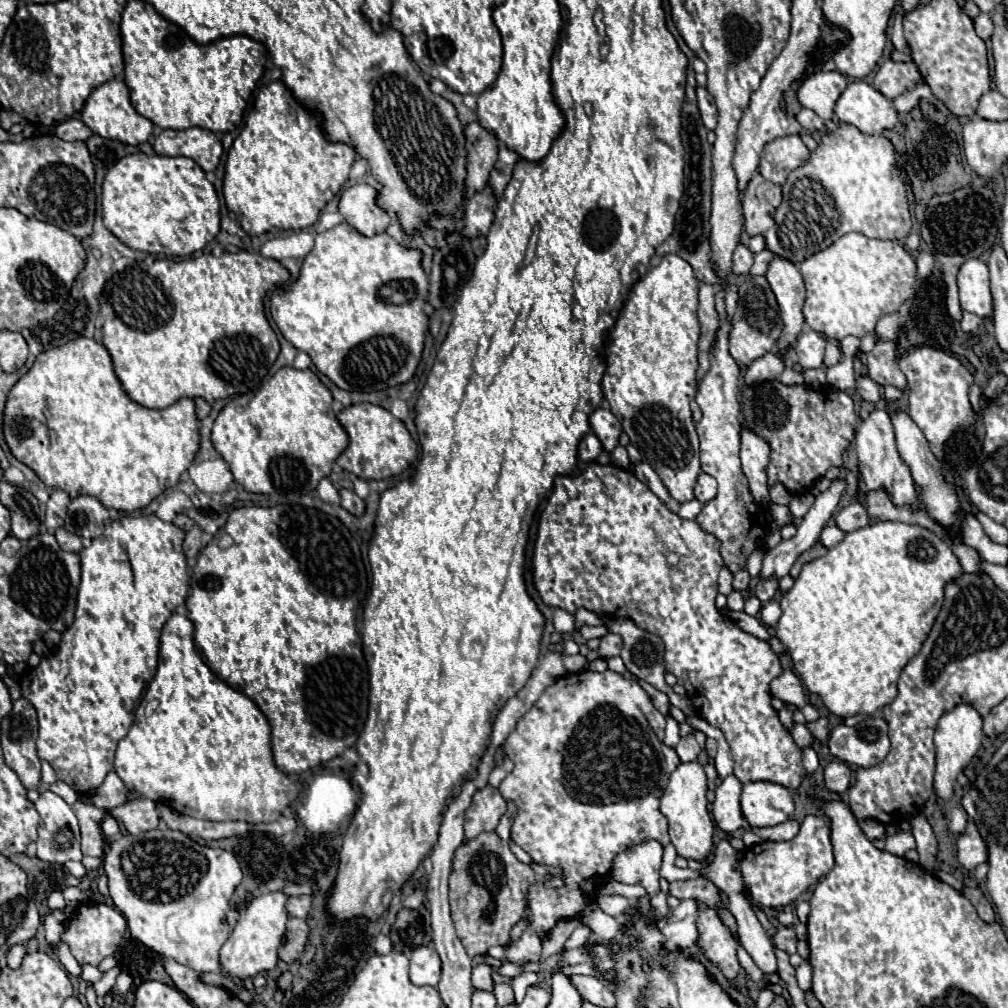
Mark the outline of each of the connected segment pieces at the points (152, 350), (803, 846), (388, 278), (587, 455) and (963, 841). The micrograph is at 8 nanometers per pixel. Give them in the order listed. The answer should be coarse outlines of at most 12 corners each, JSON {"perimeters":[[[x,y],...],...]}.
{"perimeters":[[[249,251],[111,275],[101,343],[149,409],[255,393],[279,355]],[[807,815],[791,841],[749,847],[755,905],[797,901],[833,867],[829,819]],[[347,223],[271,295],[345,391],[407,383],[429,319],[421,253]],[[587,433],[579,443],[583,463],[597,461],[603,447],[595,433]],[[973,821],[957,839],[957,855],[969,871],[987,861],[985,841]]]}

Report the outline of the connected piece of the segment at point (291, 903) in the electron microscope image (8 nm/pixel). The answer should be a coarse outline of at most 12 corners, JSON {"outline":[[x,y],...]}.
{"outline":[[309,895],[289,897],[285,909],[291,917],[305,919],[311,909]]}

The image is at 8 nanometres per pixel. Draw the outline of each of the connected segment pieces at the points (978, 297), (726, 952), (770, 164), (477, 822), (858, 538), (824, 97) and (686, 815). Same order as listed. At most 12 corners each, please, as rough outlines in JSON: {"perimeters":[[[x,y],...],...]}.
{"perimeters":[[[967,259],[957,273],[961,309],[993,311],[989,269]],[[699,913],[699,945],[727,979],[739,975],[737,941],[717,915]],[[799,135],[769,141],[759,173],[777,185],[805,163]],[[499,789],[475,791],[465,811],[465,839],[493,831],[505,813]],[[879,521],[803,565],[775,635],[837,717],[897,695],[963,573]],[[817,71],[803,81],[797,99],[821,119],[847,87],[837,71]],[[699,761],[669,777],[661,811],[685,859],[707,861],[713,821]]]}

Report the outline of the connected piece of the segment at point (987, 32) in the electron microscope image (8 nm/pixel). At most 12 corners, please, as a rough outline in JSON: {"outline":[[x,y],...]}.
{"outline":[[989,13],[975,17],[975,31],[981,39],[989,41],[993,21]]}

